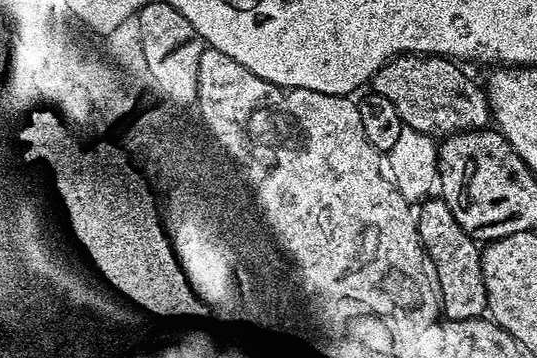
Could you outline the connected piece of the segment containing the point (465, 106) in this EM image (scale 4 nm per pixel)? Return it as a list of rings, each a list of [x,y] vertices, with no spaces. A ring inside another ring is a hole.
[[[400,53],[387,64],[386,72],[396,82],[396,91],[408,103],[421,107],[424,111],[433,111],[441,115],[452,129],[482,129],[490,121],[490,102],[485,88],[480,87],[463,71],[461,64],[455,58],[447,55],[431,53]]]

